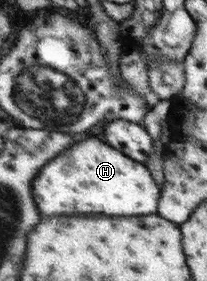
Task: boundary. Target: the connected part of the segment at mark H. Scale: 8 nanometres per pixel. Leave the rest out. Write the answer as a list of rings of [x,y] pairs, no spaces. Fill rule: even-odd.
[[[93,137],[74,144],[69,154],[61,154],[59,158],[55,158],[35,182],[35,196],[43,214],[143,216],[158,212],[157,200],[161,198],[161,190],[153,182],[144,163],[127,158],[125,154]]]

